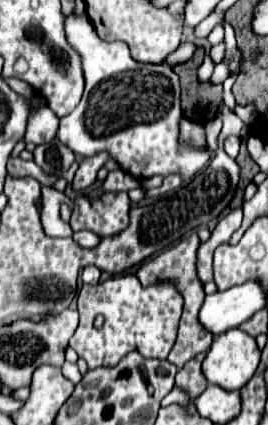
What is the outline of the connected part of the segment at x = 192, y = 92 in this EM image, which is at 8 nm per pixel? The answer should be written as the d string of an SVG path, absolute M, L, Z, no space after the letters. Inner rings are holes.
M195 50L191 60L173 66L173 70L181 80L183 114L191 120L207 122L209 110L217 110L217 104L221 102L221 86L197 80L197 66L201 60L203 60L203 50Z

